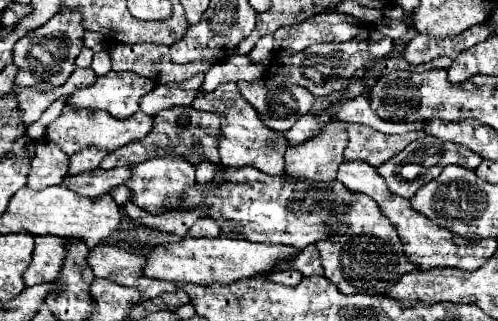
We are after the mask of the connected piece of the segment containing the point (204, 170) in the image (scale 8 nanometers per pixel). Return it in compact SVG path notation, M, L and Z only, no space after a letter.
M209 163L197 167L197 181L199 181L199 183L209 183L209 181L213 179L215 171L219 171L219 167L213 167L213 165L209 165Z

